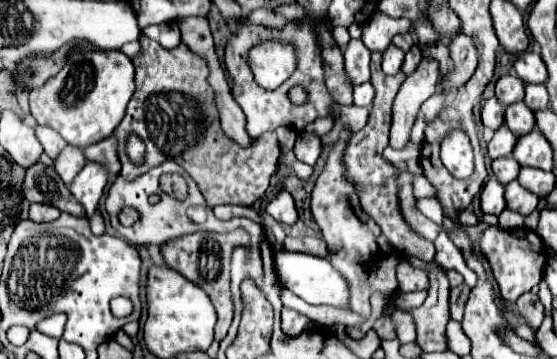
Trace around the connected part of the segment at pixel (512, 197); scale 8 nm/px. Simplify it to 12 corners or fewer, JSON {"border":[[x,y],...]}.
{"border":[[518,181],[506,185],[506,207],[530,215],[538,197]]}

